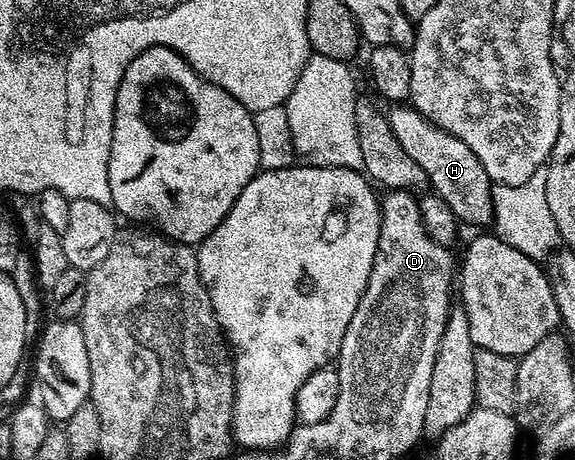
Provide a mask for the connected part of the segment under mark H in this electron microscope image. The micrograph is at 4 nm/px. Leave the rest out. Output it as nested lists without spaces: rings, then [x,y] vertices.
[[[397,105],[388,110],[389,126],[396,141],[406,156],[421,168],[422,174],[431,183],[432,192],[443,199],[458,219],[469,225],[485,225],[492,220],[491,203],[492,181],[483,171],[476,155],[462,140],[455,139],[450,133],[430,124],[424,116],[412,106]]]

